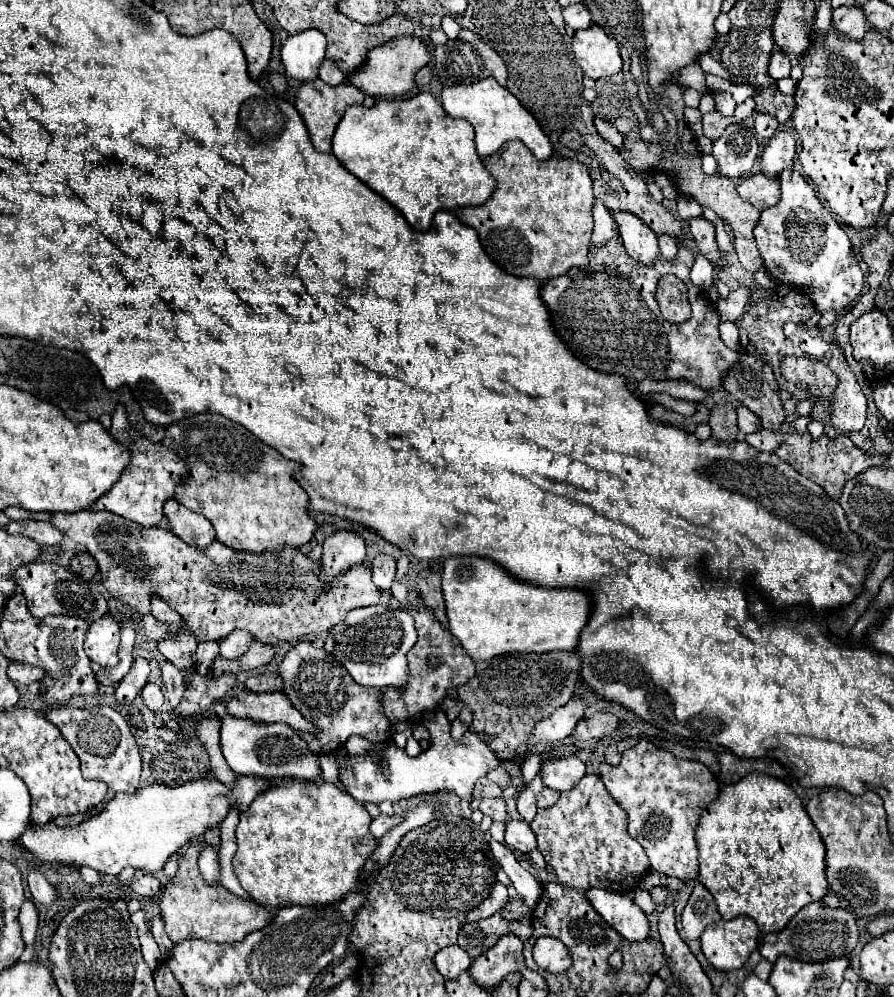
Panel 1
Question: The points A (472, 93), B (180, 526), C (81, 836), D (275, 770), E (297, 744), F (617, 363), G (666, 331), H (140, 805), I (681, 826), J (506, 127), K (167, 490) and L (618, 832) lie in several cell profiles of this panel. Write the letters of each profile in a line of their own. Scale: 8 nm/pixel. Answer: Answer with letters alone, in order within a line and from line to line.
A J
B
C H
D E
F G
I
K
L

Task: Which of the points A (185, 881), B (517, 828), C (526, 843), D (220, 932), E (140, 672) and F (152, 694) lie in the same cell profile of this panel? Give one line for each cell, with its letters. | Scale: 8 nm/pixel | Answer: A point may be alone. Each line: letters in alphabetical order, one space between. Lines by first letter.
A D
B C
E
F

